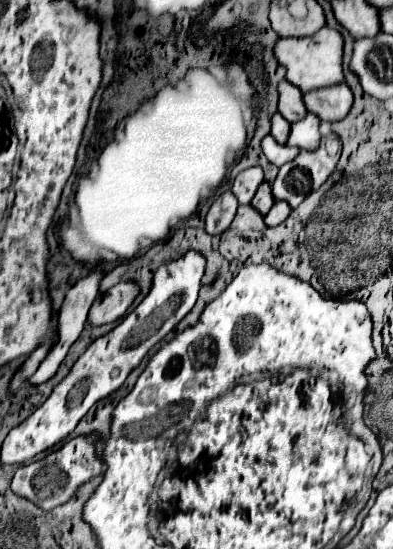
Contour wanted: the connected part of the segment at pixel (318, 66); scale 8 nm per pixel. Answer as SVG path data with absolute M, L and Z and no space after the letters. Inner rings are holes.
M330 27L320 29L316 35L310 37L288 37L288 39L278 39L274 45L274 53L278 61L288 69L286 79L300 87L304 93L320 87L330 87L338 85L336 81L344 81L344 69L342 69L342 57L344 57L344 37Z

